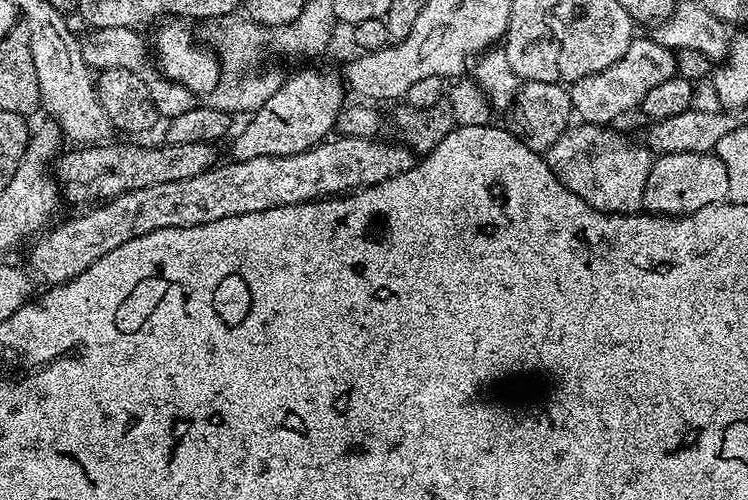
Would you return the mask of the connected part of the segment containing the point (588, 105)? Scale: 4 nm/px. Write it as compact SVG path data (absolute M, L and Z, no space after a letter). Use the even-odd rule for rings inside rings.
M654 38L633 39L626 54L622 54L614 66L606 66L606 70L598 70L598 74L571 81L568 93L572 99L572 111L583 123L611 125L615 116L624 116L631 108L639 109L654 86L660 86L676 75L676 52L673 49L662 46Z

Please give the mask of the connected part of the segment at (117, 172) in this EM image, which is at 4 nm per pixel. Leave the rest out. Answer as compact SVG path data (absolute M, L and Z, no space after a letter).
M110 142L101 146L84 146L55 161L54 173L65 201L88 206L93 202L107 202L124 192L146 186L158 186L162 182L174 182L186 178L198 178L198 174L209 172L218 163L217 145L202 142L169 144L164 148L139 148L136 144Z

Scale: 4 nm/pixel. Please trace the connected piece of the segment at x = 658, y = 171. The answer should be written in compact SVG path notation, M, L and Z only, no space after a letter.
M666 152L653 159L652 169L646 178L646 194L642 194L643 211L654 216L688 216L711 204L725 203L729 190L730 177L726 175L726 166L722 166L720 159L712 152Z

